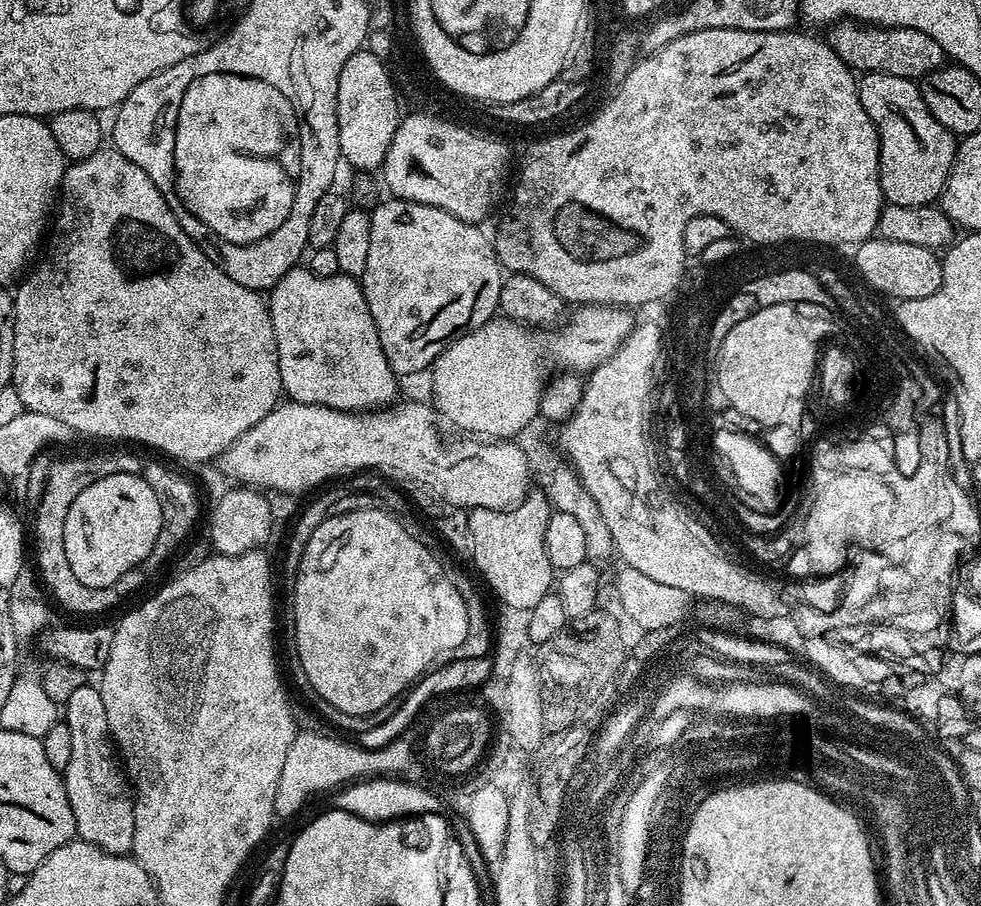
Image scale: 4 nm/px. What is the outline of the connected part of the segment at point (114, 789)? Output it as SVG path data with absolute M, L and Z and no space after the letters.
M88 682L78 686L78 690L62 705L62 720L70 726L70 735L74 741L70 766L66 766L62 775L66 794L70 798L70 810L74 810L76 836L115 856L127 856L131 853L134 842L134 789L122 767L116 741L112 739L110 722L106 718L106 706L102 703L99 687L92 685L91 688L91 683Z

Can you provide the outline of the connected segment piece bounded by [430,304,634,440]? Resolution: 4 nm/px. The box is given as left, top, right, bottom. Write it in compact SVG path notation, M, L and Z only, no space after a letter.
M586 304L577 307L573 312L576 313L573 316L571 313L566 322L551 330L537 331L519 324L517 320L493 318L487 320L478 330L459 336L446 350L442 350L442 354L432 363L430 369L430 400L437 413L456 427L453 429L464 434L475 434L477 437L492 440L516 438L531 420L540 416L540 396L554 370L584 374L597 368L624 345L625 338L632 333L634 327L633 313L627 308L617 308L610 304Z

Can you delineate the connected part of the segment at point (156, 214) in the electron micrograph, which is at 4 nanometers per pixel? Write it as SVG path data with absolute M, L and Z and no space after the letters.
M111 146L101 147L100 151L90 154L90 158L82 158L65 167L64 180L58 193L58 212L59 208L60 217L57 220L55 217L48 253L41 258L40 265L36 269L33 267L14 288L14 358L11 385L17 388L25 409L46 414L49 418L58 418L81 437L133 440L136 444L157 448L158 451L165 452L176 460L185 460L188 464L215 461L233 442L242 438L242 434L246 434L250 426L262 422L262 418L266 418L266 414L270 414L270 410L274 410L282 400L284 387L282 374L278 370L278 342L274 338L274 322L270 318L267 299L257 289L242 286L234 282L230 274L223 272L200 249L200 245L190 238L190 234L186 234L181 217L170 203L169 197L163 196L158 186L154 186L150 174L146 174L142 166L134 166L130 158Z

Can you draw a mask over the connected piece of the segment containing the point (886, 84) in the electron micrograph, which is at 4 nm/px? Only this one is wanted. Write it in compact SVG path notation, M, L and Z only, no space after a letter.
M866 72L859 77L860 101L880 136L880 185L887 203L922 206L939 201L956 157L957 137L930 114L917 81Z

